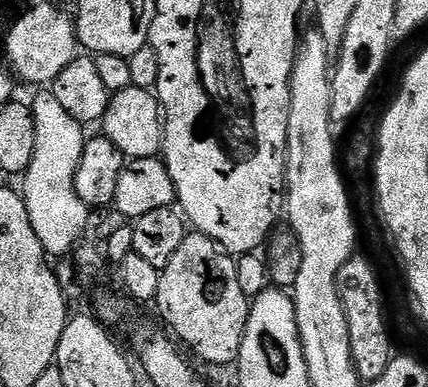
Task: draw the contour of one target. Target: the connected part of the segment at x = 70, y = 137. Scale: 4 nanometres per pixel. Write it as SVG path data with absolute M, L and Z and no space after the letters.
M54 92L37 95L30 108L35 121L35 147L33 160L21 178L21 193L33 232L37 232L37 240L41 240L44 251L51 256L67 254L87 230L89 207L75 191L75 172L83 151L85 126L61 108Z

